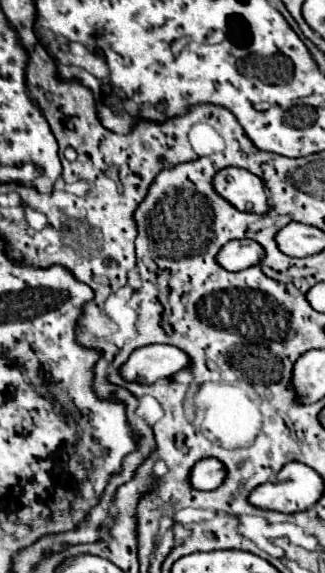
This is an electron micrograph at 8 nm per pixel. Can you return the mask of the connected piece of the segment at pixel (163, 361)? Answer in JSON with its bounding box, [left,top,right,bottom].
[121,344,191,384]

